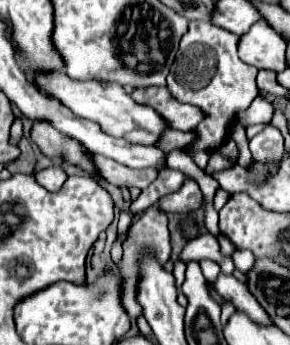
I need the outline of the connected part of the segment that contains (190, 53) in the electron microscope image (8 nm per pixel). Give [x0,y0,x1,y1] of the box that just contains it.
[167,21,259,153]

